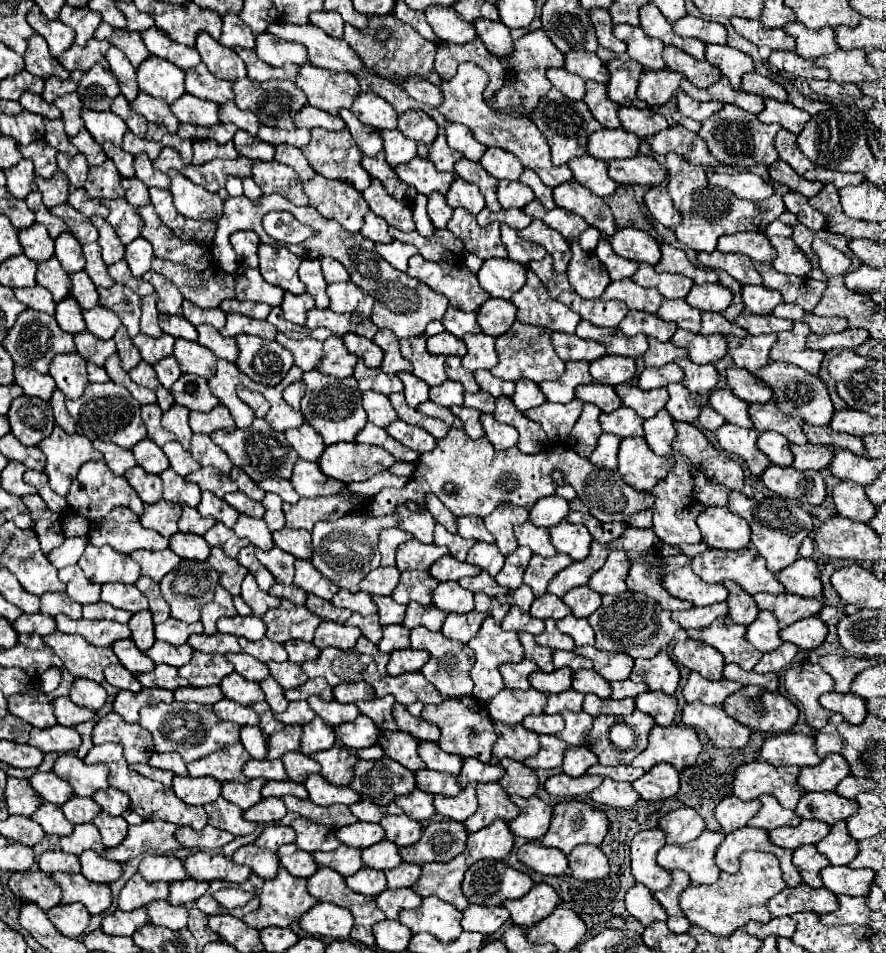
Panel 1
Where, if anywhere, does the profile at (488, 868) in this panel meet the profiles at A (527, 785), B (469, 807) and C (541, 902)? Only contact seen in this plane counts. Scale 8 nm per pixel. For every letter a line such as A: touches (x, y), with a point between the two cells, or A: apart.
A: apart
B: apart
C: touches (520, 897)

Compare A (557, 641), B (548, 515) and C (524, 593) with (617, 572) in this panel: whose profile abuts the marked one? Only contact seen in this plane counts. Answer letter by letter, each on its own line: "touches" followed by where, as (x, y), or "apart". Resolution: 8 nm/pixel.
A: apart
B: apart
C: apart

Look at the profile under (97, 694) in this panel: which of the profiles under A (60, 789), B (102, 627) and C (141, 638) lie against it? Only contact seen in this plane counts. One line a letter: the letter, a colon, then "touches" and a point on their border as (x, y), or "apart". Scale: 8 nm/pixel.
A: apart
B: apart
C: apart

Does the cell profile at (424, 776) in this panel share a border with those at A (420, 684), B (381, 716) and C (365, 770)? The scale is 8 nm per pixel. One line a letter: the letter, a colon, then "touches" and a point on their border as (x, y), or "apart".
A: apart
B: apart
C: touches (415, 779)

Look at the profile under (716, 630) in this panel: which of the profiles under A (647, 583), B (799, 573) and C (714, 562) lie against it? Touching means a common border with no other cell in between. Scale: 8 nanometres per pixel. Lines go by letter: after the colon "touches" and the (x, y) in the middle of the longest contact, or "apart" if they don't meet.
A: apart
B: apart
C: apart

